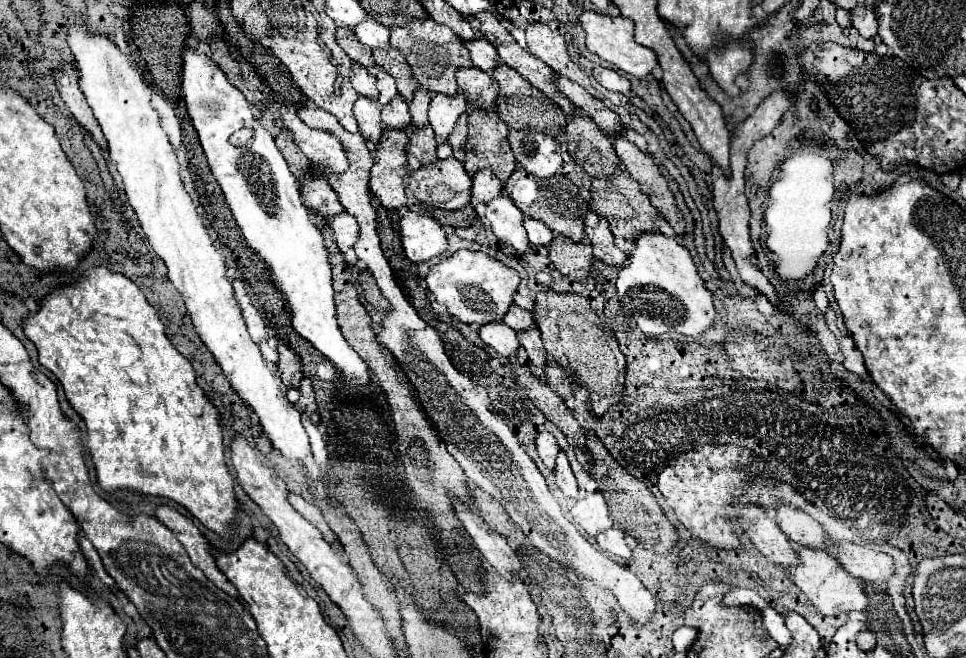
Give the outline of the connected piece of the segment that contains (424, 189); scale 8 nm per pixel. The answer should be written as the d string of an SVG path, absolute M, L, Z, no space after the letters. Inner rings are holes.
M456 158L436 160L434 164L420 166L414 176L416 174L420 174L420 192L416 194L416 198L432 208L460 210L472 196L472 180L466 174L462 162L458 162Z

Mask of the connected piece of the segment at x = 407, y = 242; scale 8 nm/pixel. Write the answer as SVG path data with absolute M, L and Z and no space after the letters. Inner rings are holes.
M404 212L398 228L402 250L406 258L414 264L440 256L448 248L442 226L428 214Z

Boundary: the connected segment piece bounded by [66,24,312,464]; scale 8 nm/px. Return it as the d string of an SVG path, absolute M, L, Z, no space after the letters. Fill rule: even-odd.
M74 24L74 26L68 26L66 40L68 40L68 46L72 50L78 76L86 76L86 92L100 92L100 126L102 126L104 138L108 142L110 162L116 166L116 172L122 180L128 204L134 208L134 212L138 216L138 222L142 224L142 230L148 236L150 246L164 260L164 264L168 268L168 278L176 286L176 290L180 292L198 336L202 338L206 348L214 354L216 362L220 364L224 376L230 380L236 394L258 414L260 424L264 428L264 434L270 438L272 446L282 456L286 456L288 460L302 464L306 458L312 456L312 450L310 450L310 444L308 444L306 430L300 422L300 412L294 408L294 404L288 402L286 386L280 380L278 368L274 364L268 364L262 358L260 348L252 342L252 338L246 330L244 318L240 316L240 308L238 308L236 300L232 298L232 284L226 280L224 258L214 248L214 244L212 244L212 240L210 240L210 236L208 236L208 232L202 224L202 218L198 216L198 212L194 208L194 202L192 202L190 194L184 190L176 152L174 152L174 148L168 140L168 134L164 132L164 128L160 124L158 112L150 104L152 92L142 82L142 76L132 66L130 58L102 30Z

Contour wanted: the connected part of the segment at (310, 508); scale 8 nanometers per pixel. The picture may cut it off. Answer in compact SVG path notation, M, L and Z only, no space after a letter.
M290 494L288 500L290 500L290 504L294 506L294 510L298 510L308 522L312 522L312 524L324 534L324 540L326 540L328 544L338 542L336 534L334 534L334 532L330 530L330 526L326 524L326 520L324 520L324 516L322 516L322 512L320 512L318 506L314 506L312 502L306 502L306 500L304 500L302 496L298 496L298 494Z

